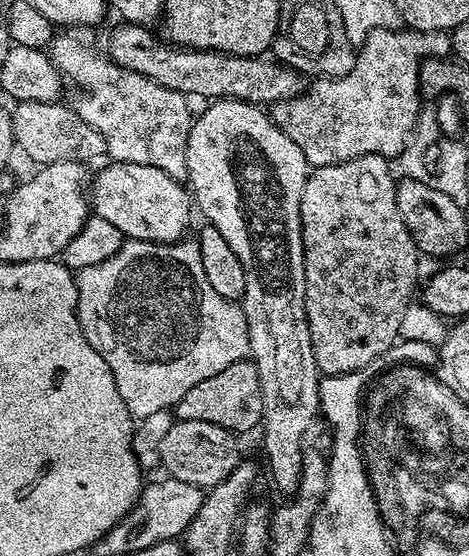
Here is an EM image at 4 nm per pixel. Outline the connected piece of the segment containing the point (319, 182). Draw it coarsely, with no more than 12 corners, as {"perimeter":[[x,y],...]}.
{"perimeter":[[390,161],[313,168],[301,199],[317,371],[398,343],[417,244]]}

